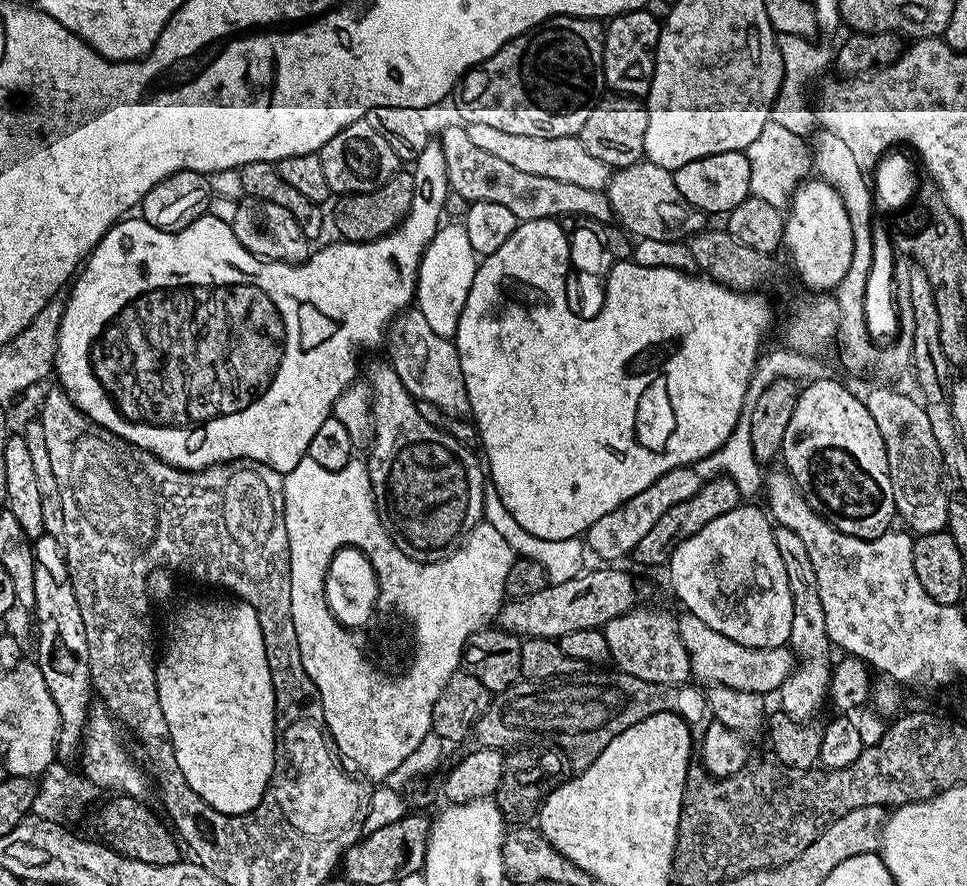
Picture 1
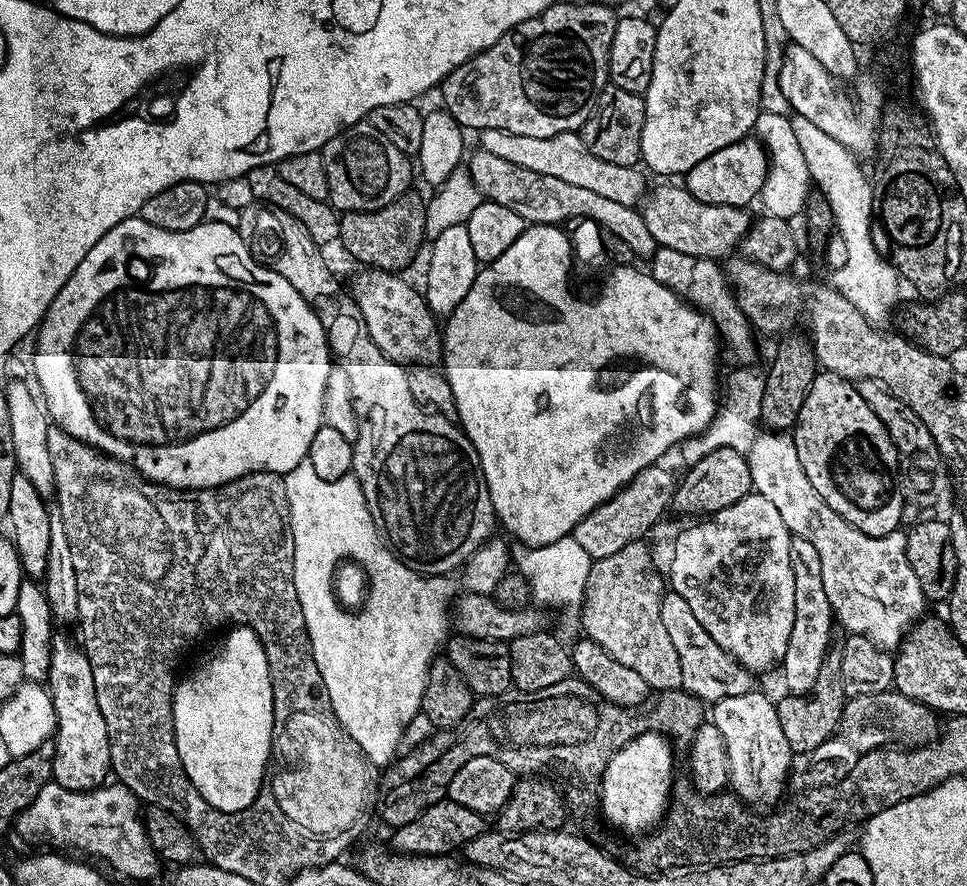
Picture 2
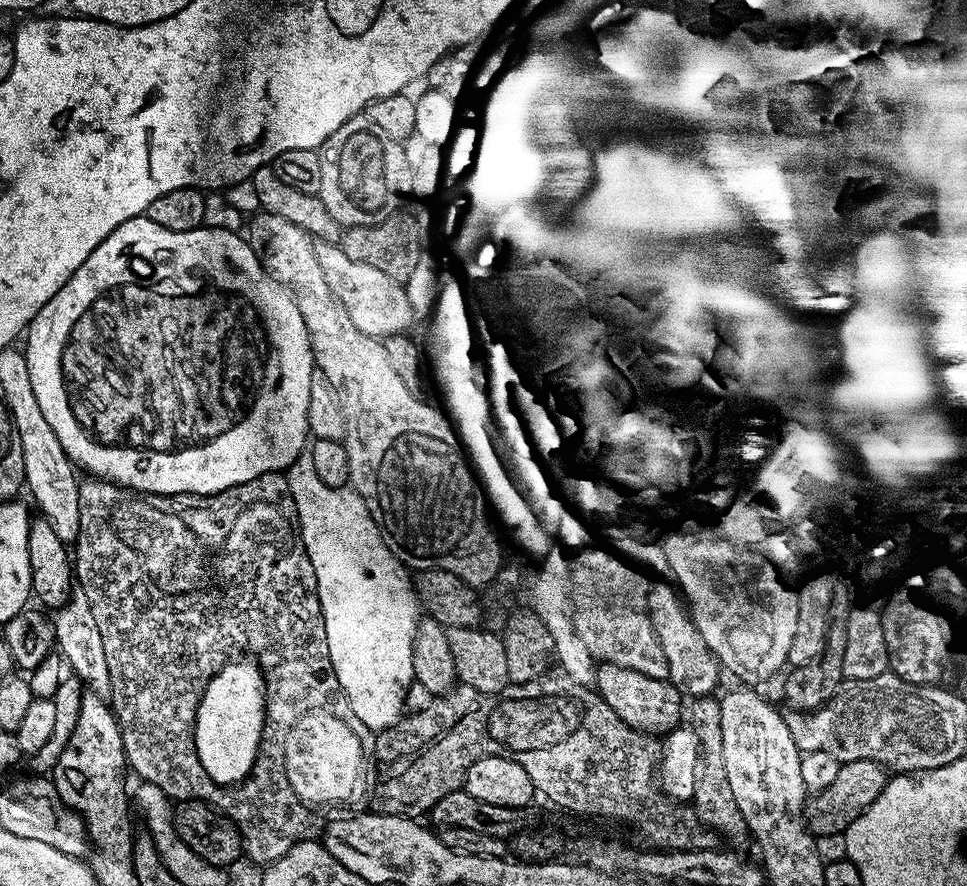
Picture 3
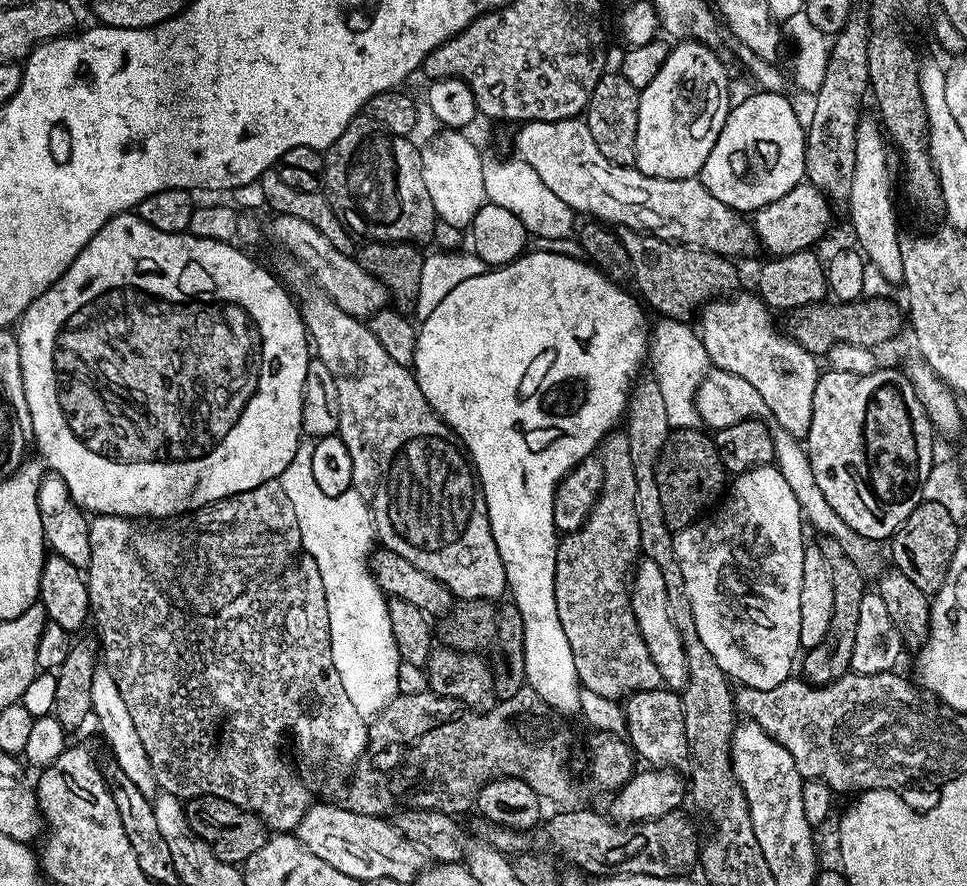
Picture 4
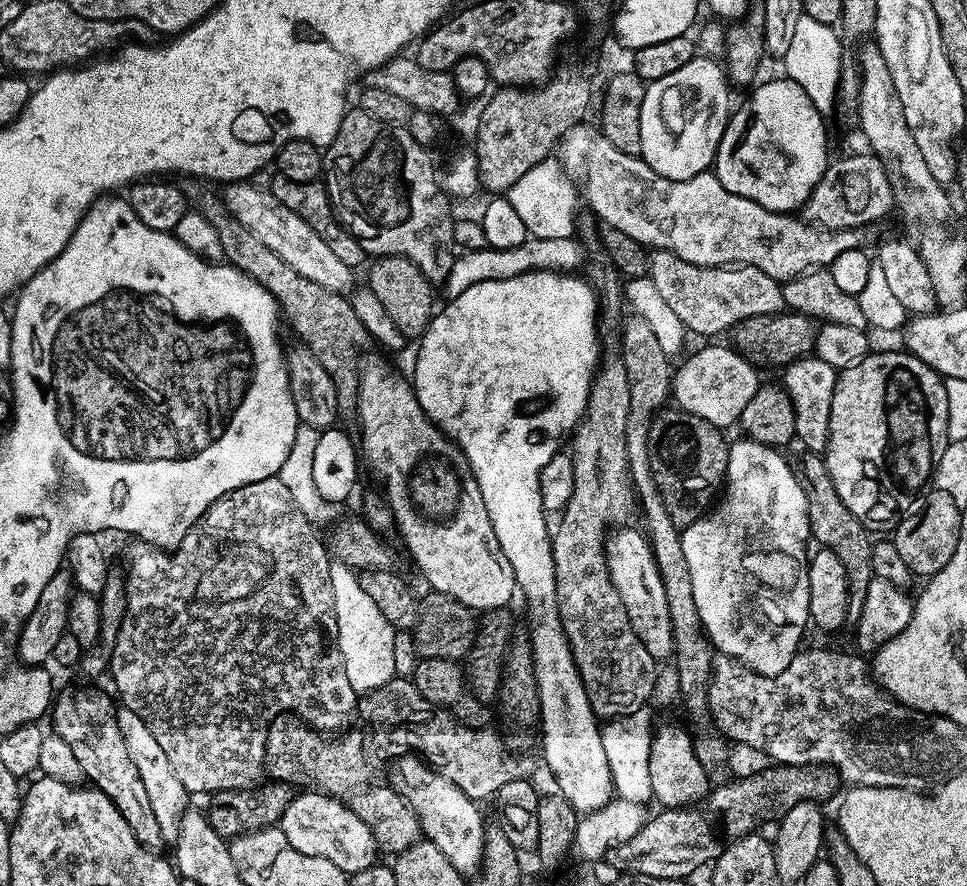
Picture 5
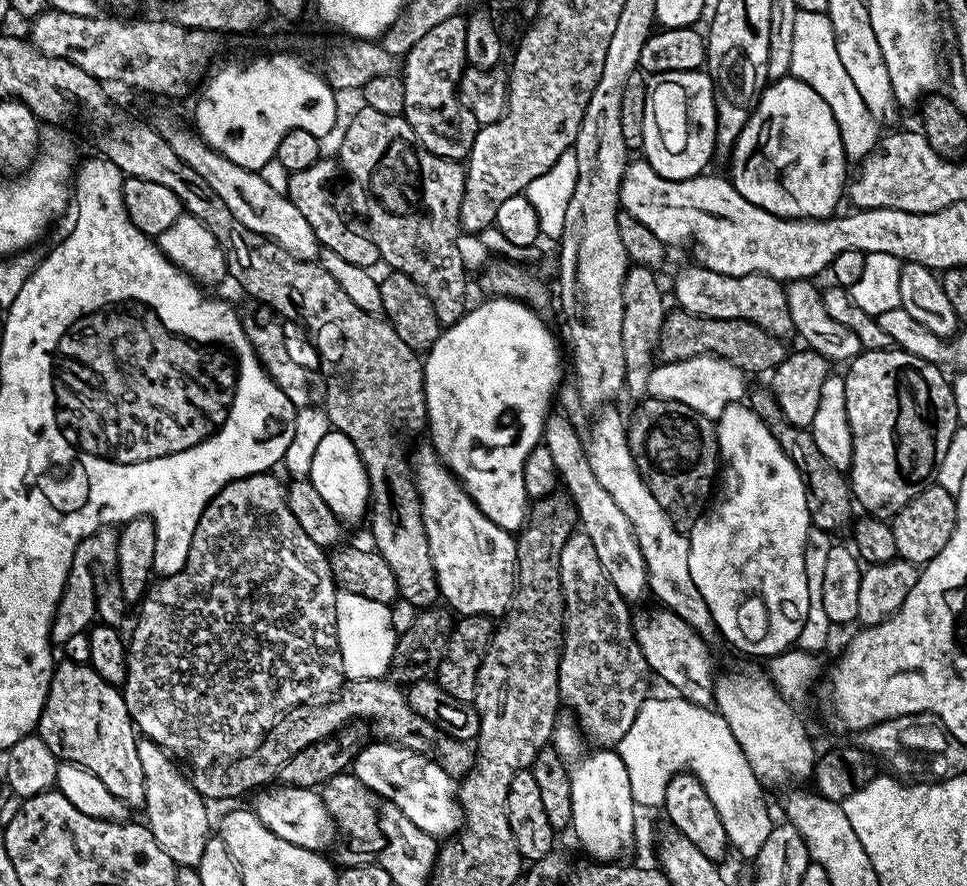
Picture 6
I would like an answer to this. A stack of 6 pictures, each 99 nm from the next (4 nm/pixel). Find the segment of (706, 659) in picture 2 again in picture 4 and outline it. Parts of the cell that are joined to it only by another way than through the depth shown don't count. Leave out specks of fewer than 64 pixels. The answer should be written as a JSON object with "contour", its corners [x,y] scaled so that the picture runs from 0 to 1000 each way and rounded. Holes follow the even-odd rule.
{"contour":[[[666,630],[657,638],[651,667],[656,698],[660,702],[660,711],[664,711],[664,725],[668,725],[668,734],[672,734],[676,752],[680,752],[686,775],[705,779],[711,772],[709,734],[705,734],[705,720],[701,720],[701,711],[689,684],[689,656],[685,652],[685,643],[680,643],[676,633]]]}

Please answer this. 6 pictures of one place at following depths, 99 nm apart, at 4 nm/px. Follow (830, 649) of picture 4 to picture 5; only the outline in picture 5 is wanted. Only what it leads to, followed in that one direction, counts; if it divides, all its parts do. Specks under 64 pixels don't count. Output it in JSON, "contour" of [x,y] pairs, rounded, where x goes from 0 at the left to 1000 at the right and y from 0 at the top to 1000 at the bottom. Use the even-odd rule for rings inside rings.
{"contour":[[[831,512],[827,519],[827,528],[825,524],[825,536],[834,558],[834,576],[840,599],[839,608],[849,619],[862,621],[871,639],[875,639],[877,699],[884,702],[891,693],[891,684],[896,684],[896,661],[900,661],[900,657],[904,653],[902,648],[903,606],[898,606],[899,597],[887,585],[883,585],[883,580],[875,576],[875,571],[871,571],[871,562],[867,562],[867,553],[862,553],[862,544],[854,530],[851,514]]]}

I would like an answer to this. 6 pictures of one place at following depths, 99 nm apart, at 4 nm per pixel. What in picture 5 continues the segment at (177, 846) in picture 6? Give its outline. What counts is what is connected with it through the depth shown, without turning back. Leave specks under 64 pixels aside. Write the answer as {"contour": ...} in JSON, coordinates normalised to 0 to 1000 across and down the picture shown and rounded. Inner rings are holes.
{"contour":[[[123,798],[120,802],[123,827],[126,828],[132,850],[145,881],[151,891],[155,912],[163,927],[163,935],[172,953],[180,953],[186,940],[186,926],[195,911],[196,895],[186,885],[177,867],[171,862],[170,848],[163,841],[154,822],[137,801]],[[194,907],[194,909],[193,909]]]}

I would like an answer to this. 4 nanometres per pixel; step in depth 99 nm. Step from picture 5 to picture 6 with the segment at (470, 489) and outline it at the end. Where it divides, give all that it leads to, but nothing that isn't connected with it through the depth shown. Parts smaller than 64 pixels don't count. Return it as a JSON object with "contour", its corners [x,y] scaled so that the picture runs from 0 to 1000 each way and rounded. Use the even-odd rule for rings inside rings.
{"contour":[[[438,499],[430,511],[425,511],[424,532],[434,559],[435,589],[440,591],[458,681],[463,681],[462,685],[476,695],[520,696],[534,669],[534,609],[531,602],[519,598],[498,580],[475,540],[456,521],[446,500]]]}

